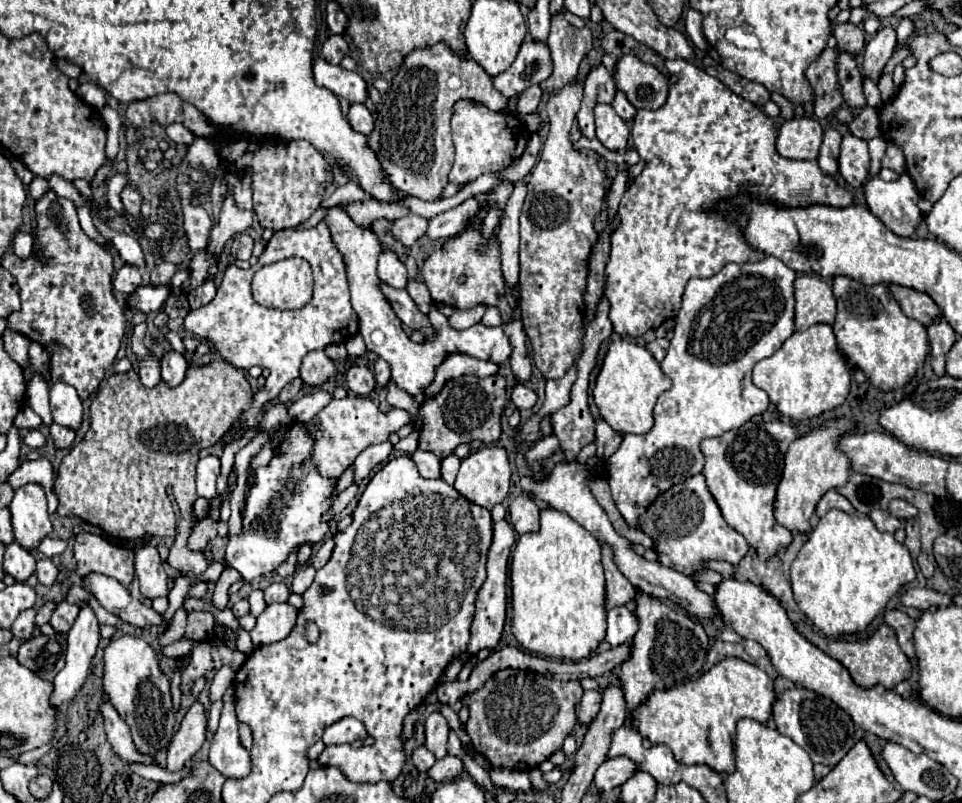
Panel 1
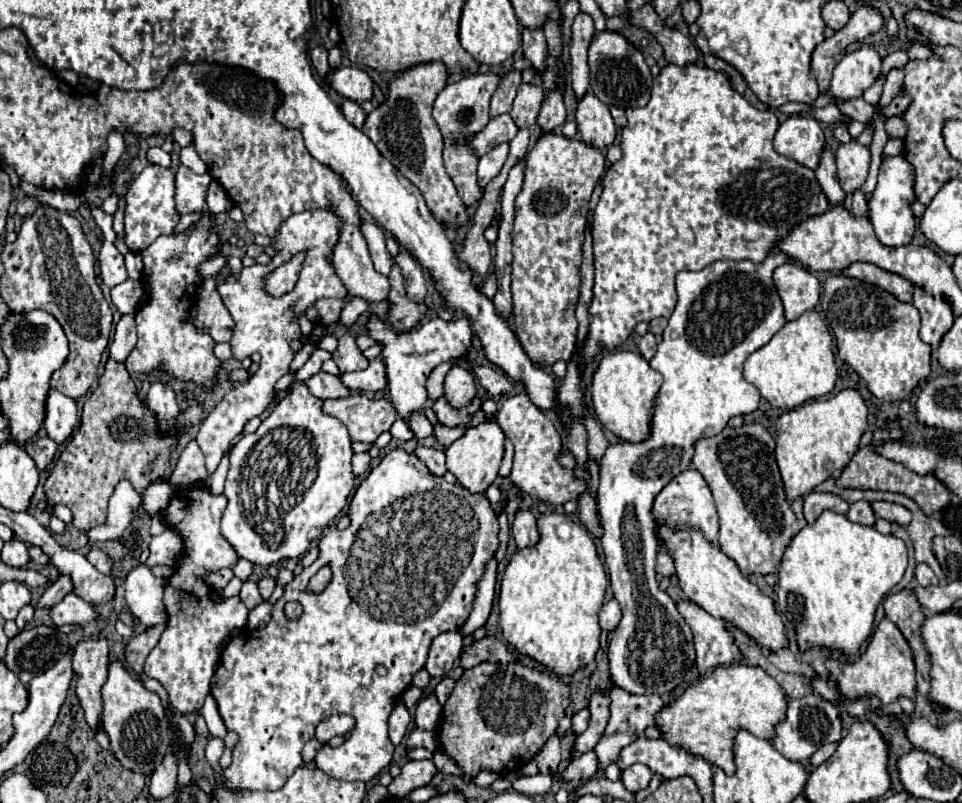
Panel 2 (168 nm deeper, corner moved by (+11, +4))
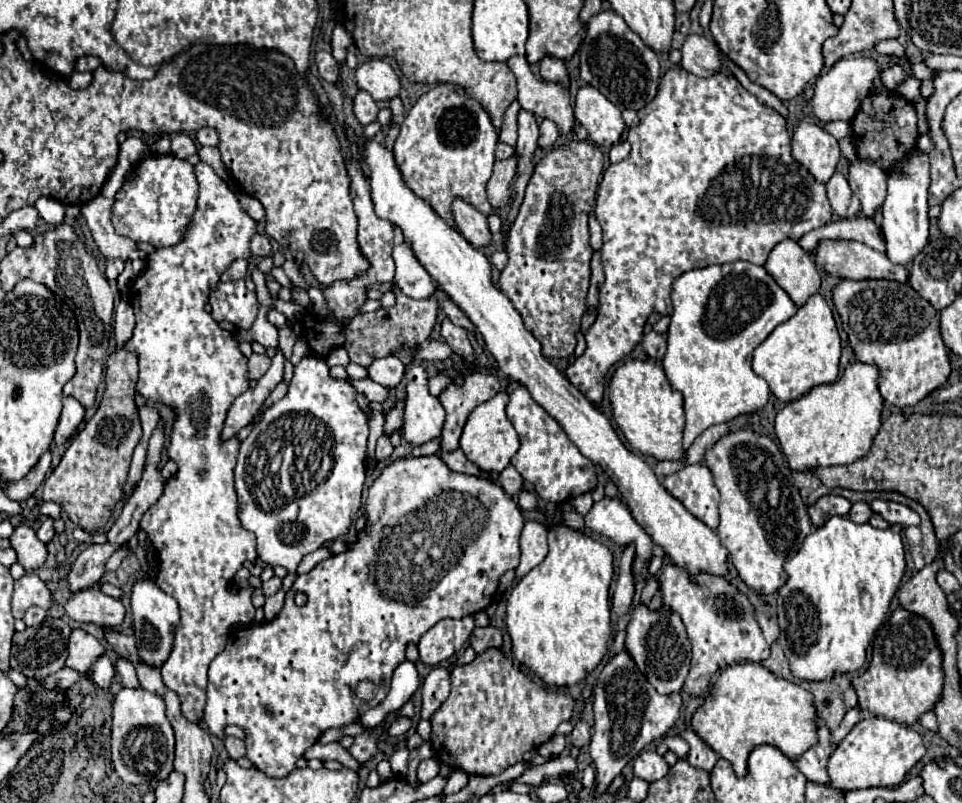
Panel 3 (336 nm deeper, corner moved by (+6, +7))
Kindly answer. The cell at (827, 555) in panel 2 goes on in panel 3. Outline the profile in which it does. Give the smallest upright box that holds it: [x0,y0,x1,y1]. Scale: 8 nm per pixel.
[778,516,906,682]

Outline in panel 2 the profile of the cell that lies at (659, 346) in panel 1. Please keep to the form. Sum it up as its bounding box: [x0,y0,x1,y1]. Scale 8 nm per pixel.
[639,333,657,361]

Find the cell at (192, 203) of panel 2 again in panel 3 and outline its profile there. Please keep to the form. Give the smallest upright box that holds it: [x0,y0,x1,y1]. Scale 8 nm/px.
[124,164,258,722]

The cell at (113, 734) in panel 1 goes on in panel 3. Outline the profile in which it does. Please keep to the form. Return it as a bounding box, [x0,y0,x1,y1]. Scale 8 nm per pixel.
[66,628,104,674]

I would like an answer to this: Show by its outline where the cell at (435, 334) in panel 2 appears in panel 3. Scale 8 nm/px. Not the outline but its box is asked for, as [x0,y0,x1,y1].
[402,366,444,446]

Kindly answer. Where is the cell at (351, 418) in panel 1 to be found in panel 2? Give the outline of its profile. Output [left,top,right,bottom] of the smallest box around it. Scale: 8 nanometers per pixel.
[321,391,399,443]

